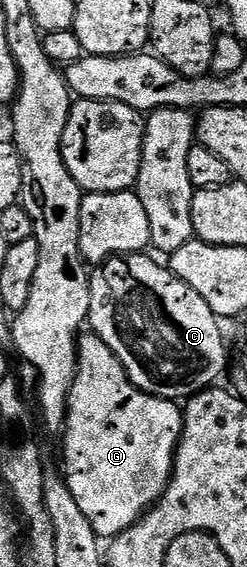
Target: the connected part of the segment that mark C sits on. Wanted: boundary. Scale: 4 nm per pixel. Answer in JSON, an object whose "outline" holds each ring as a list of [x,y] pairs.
{"outline":[[[149,254],[112,256],[90,275],[89,289],[88,327],[111,346],[129,381],[141,392],[185,402],[220,381],[225,368],[222,321],[164,263],[156,264]]]}

